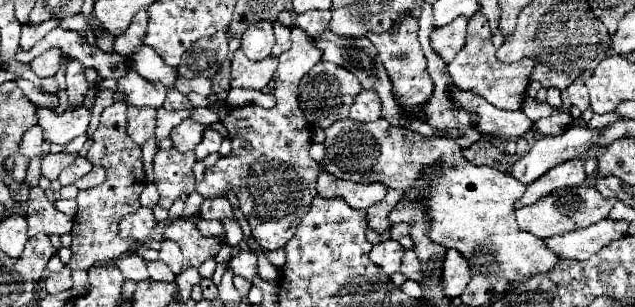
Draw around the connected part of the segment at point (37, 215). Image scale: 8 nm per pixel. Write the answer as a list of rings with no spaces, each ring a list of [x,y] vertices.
[[[30,187],[28,199],[28,235],[34,237],[38,233],[46,235],[62,235],[72,231],[72,217],[60,213],[52,201],[44,197],[40,187]]]

